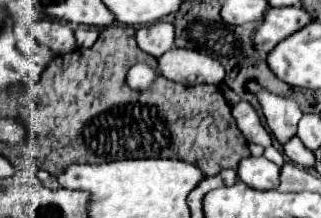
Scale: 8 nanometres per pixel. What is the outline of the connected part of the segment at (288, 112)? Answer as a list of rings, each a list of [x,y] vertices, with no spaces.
[[[249,82],[249,90],[257,96],[265,122],[281,144],[285,144],[293,134],[297,134],[297,122],[303,114],[295,100],[277,96],[267,88],[261,88],[257,82]]]

